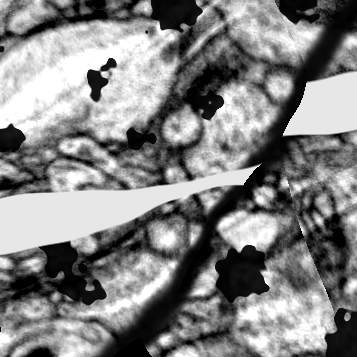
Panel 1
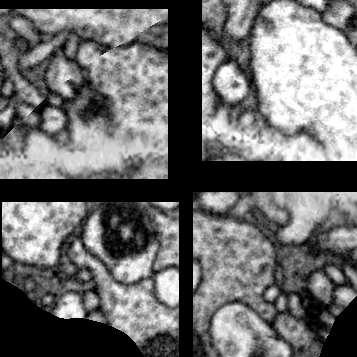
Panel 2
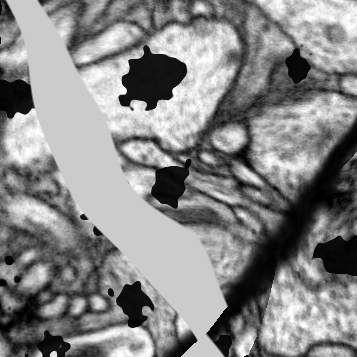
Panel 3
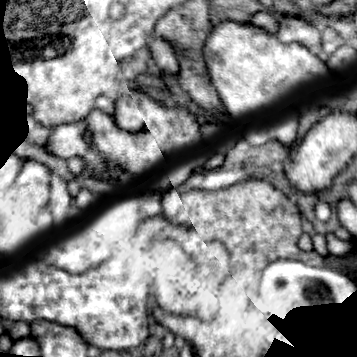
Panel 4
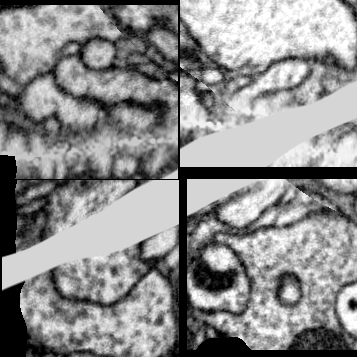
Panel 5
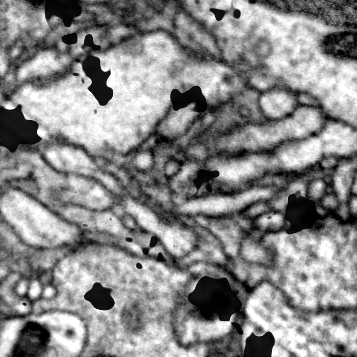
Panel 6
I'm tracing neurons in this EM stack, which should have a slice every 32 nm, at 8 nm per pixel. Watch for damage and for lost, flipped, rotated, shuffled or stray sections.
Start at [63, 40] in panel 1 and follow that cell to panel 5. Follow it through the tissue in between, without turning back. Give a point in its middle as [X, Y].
[247, 20]

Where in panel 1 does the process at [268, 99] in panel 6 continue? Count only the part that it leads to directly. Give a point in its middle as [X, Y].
[279, 87]

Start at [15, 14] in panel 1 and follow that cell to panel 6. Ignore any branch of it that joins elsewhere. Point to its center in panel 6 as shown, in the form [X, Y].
[48, 65]

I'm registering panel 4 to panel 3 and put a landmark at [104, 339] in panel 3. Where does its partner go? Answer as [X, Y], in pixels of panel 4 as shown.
[305, 274]

